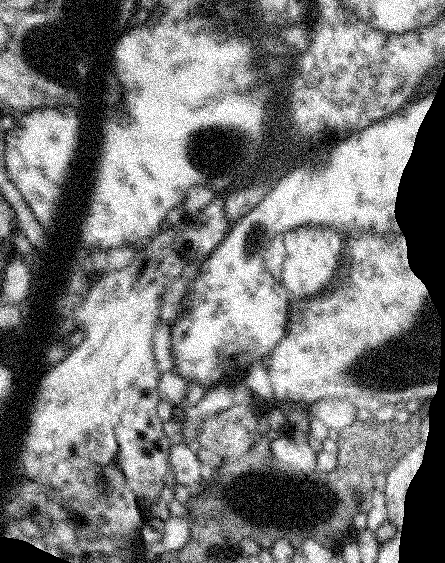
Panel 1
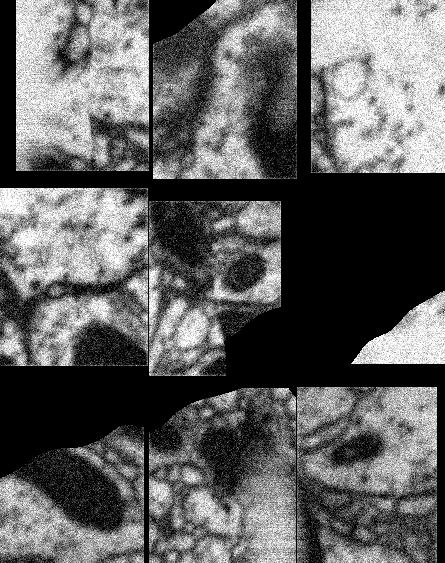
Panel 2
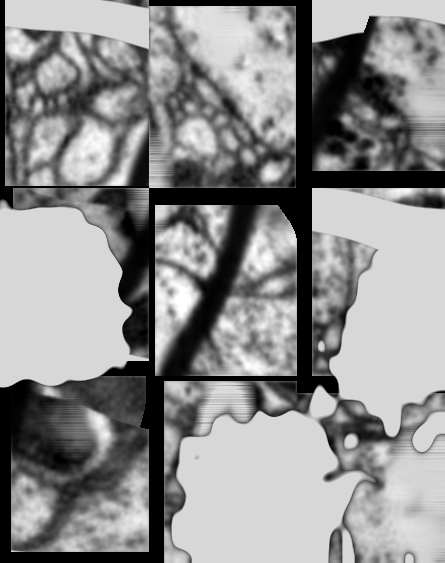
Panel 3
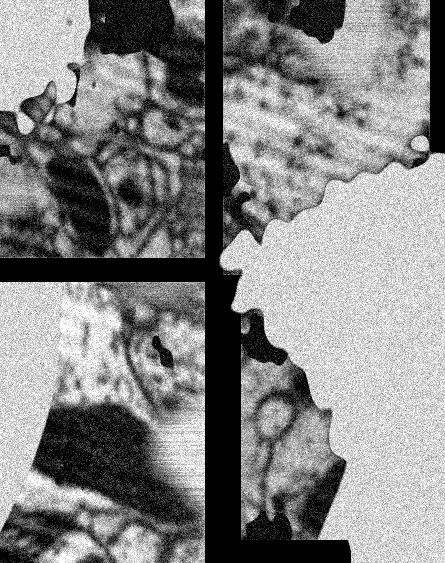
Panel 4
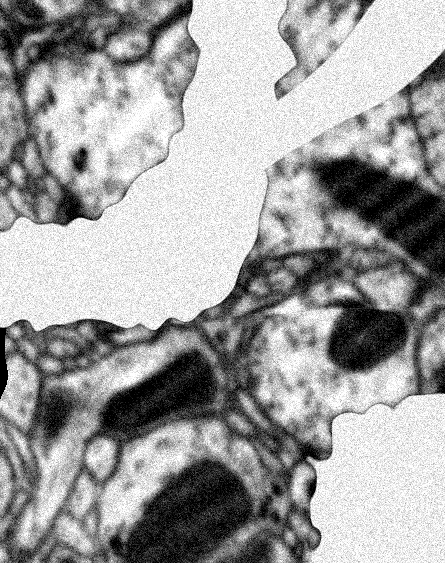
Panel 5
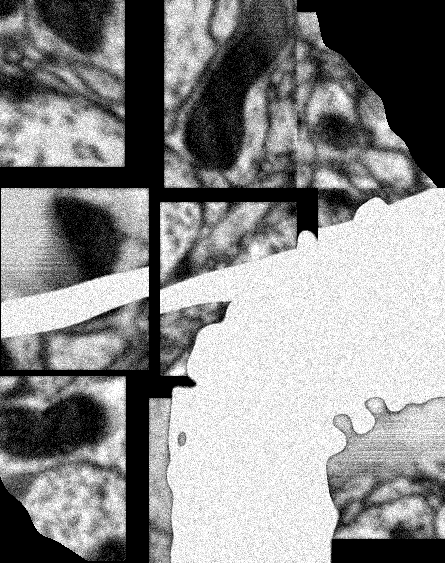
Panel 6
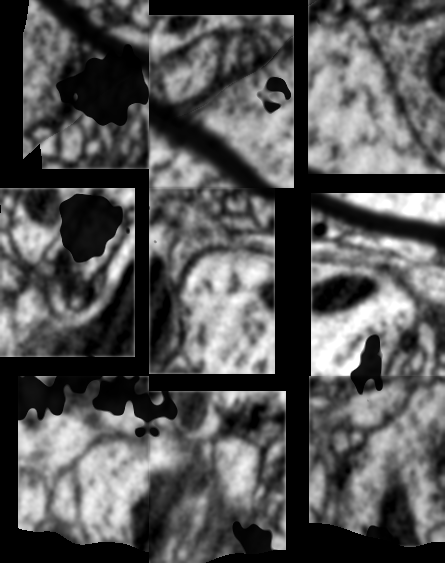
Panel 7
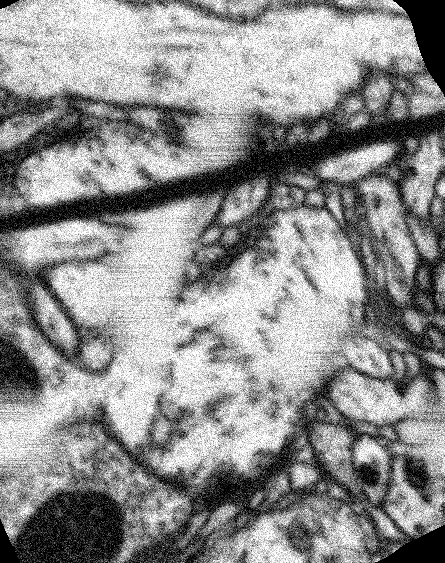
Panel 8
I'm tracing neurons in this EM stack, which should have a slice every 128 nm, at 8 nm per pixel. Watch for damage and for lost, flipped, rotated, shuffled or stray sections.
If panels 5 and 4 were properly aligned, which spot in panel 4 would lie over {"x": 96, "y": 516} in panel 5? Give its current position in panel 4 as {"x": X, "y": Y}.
{"x": 256, "y": 483}

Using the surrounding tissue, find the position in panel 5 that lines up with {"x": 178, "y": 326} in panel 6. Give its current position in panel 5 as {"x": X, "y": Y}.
{"x": 293, "y": 279}

